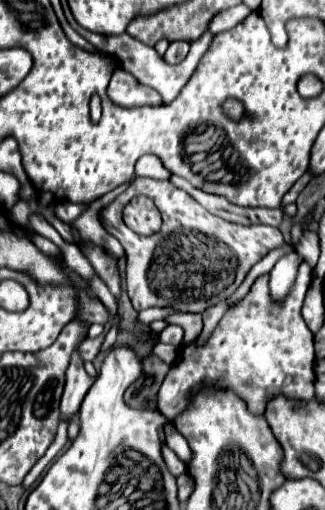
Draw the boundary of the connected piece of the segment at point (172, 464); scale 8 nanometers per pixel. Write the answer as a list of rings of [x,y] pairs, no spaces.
[[[167,445],[162,446],[161,452],[168,470],[176,478],[186,471],[186,464]]]

